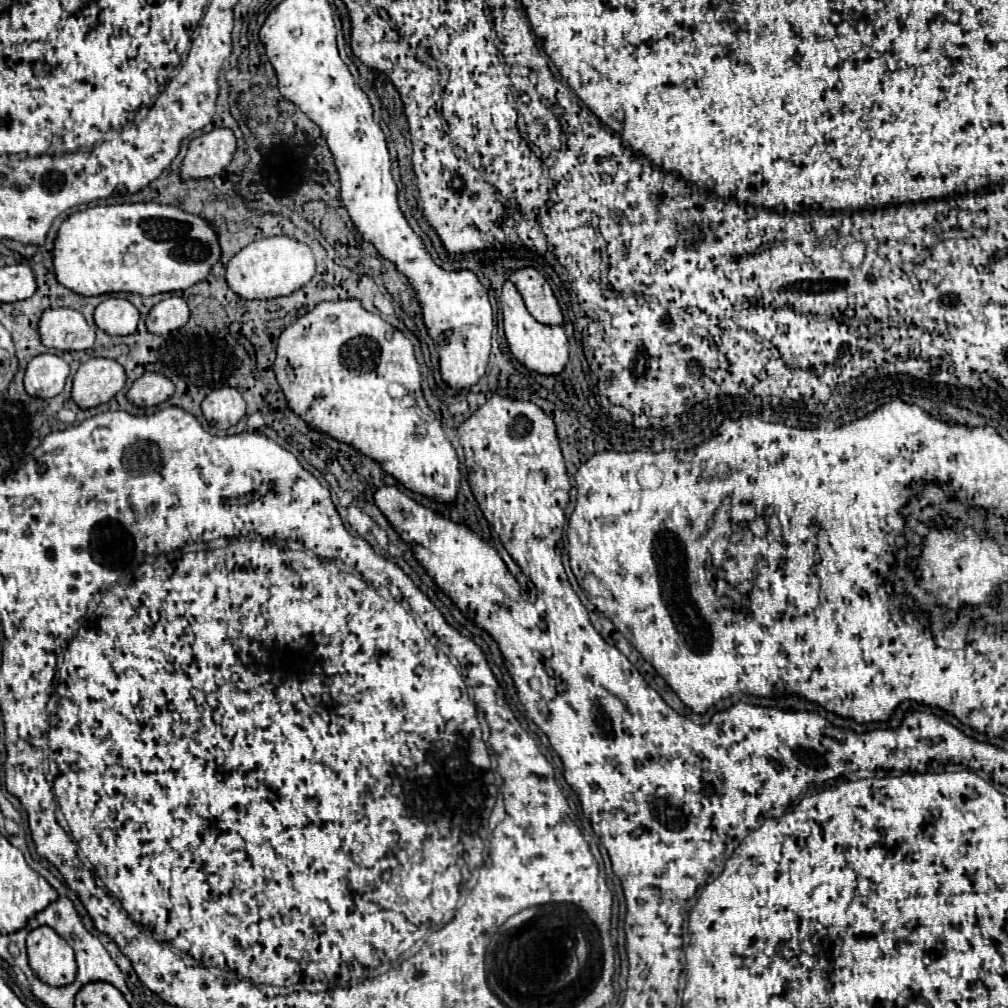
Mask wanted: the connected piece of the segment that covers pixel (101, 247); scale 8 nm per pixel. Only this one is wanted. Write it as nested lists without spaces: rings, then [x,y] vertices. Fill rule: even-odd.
[[[131,203],[131,205],[105,205],[89,207],[85,211],[71,213],[59,227],[53,249],[55,279],[67,289],[79,295],[103,295],[103,293],[137,293],[157,295],[169,291],[183,291],[203,281],[215,261],[219,261],[221,247],[211,225],[179,207],[159,203]]]

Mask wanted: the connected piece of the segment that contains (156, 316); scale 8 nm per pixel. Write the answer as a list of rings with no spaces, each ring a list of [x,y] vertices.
[[[171,295],[169,299],[157,303],[147,319],[145,319],[145,325],[149,329],[149,333],[155,333],[155,335],[167,335],[169,331],[175,331],[179,327],[183,327],[189,319],[189,307],[185,303],[185,299],[177,297],[177,295]]]

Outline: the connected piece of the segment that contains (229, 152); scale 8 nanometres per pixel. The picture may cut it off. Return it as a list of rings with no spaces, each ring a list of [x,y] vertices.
[[[219,127],[189,143],[181,163],[181,179],[205,179],[221,173],[233,159],[235,135],[231,129]]]

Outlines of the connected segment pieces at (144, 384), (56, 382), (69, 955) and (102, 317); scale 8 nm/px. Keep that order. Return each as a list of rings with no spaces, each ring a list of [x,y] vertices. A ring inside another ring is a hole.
[[[147,373],[131,385],[131,389],[127,391],[127,399],[135,407],[153,407],[169,399],[173,393],[175,393],[175,387],[169,379],[163,379],[163,375]]]
[[[37,355],[25,369],[25,391],[37,399],[51,399],[65,387],[69,363],[59,355]]]
[[[39,927],[27,937],[29,967],[47,985],[63,987],[75,981],[77,963],[73,949],[51,927]]]
[[[121,297],[105,299],[93,313],[95,325],[107,335],[131,335],[139,323],[139,311],[133,303]]]

